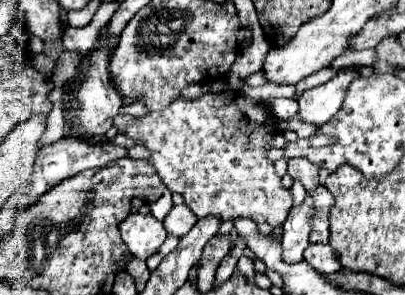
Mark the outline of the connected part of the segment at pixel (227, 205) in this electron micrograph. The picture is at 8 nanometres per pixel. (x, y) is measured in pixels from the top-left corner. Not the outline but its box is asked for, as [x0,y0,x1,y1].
[123,92,293,228]

